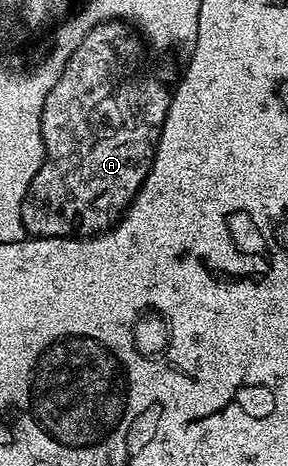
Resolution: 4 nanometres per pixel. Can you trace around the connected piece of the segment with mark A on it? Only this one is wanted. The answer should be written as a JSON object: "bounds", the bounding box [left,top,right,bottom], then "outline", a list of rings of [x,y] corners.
{"bounds":[21,21,171,237],"outline":[[[108,21],[99,23],[77,45],[77,49],[63,66],[63,72],[57,77],[53,89],[49,89],[49,97],[45,99],[43,112],[41,113],[41,137],[43,138],[43,164],[33,177],[33,181],[27,190],[27,196],[23,202],[21,217],[23,218],[23,229],[31,237],[90,237],[98,235],[114,227],[119,221],[120,215],[131,206],[135,200],[136,193],[141,189],[149,169],[153,165],[153,157],[157,149],[157,141],[161,137],[161,129],[165,125],[165,117],[169,113],[171,104],[170,86],[166,87],[155,75],[131,75],[139,67],[139,54],[145,51],[145,43],[142,38],[128,24],[122,21]]]}

